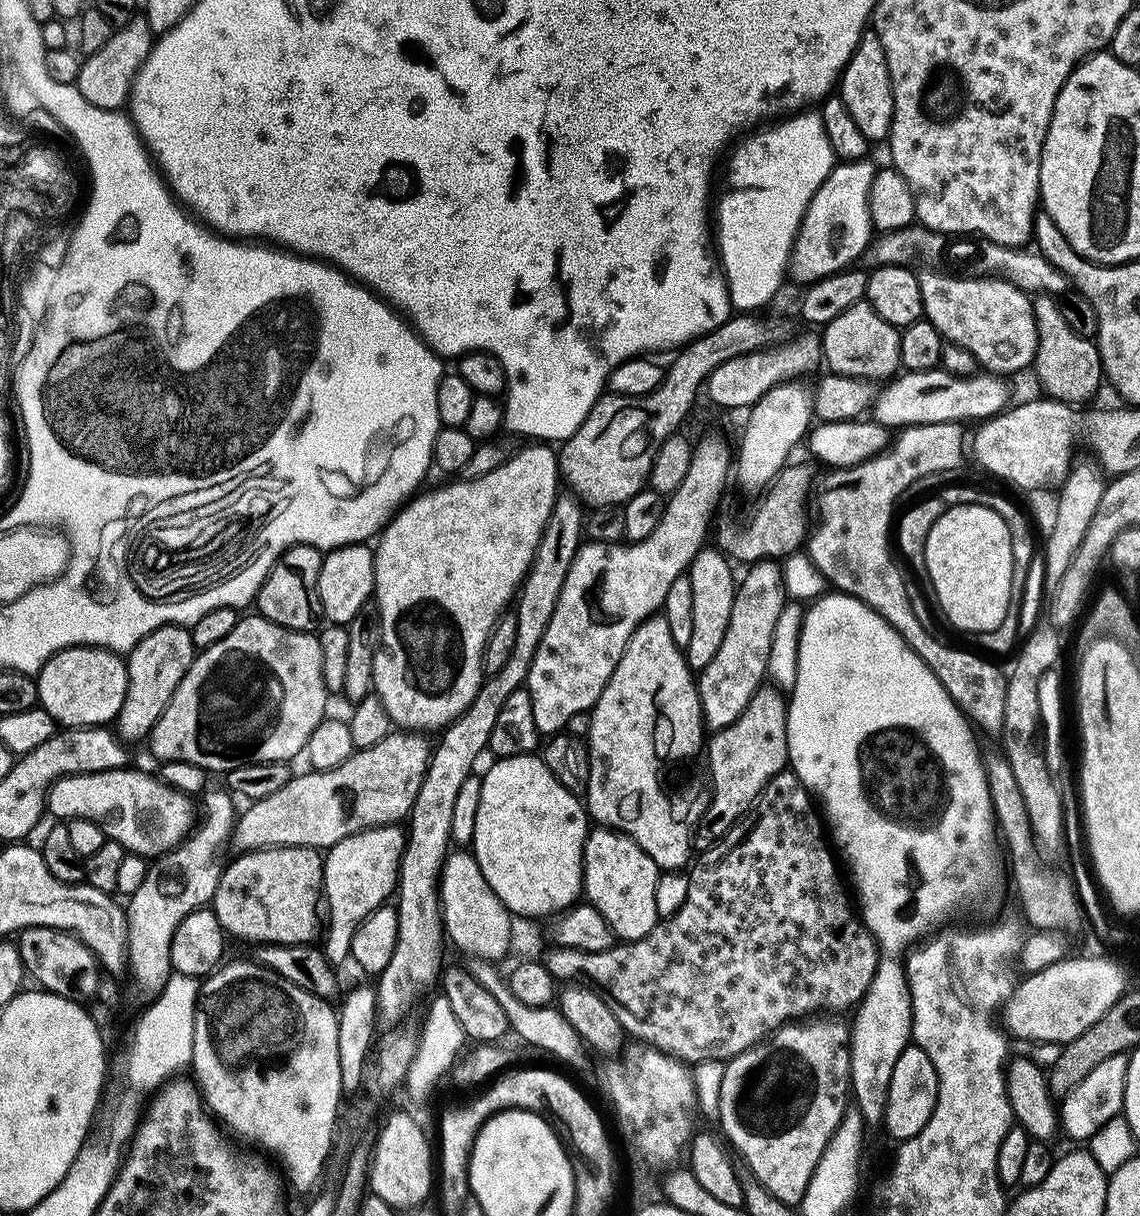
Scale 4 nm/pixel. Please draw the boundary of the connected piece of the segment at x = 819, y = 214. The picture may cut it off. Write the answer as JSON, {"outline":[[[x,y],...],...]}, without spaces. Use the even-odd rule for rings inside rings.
{"outline":[[[871,159],[853,164],[837,163],[836,169],[826,178],[822,190],[814,194],[810,210],[800,227],[790,265],[791,283],[807,286],[830,278],[839,272],[849,271],[860,262],[874,243],[870,192],[878,171]]]}

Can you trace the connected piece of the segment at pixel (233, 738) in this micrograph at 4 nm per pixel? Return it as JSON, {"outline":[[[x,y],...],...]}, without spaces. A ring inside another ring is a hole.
{"outline":[[[253,614],[249,620],[248,617],[241,619],[240,625],[234,630],[234,634],[222,638],[222,642],[218,642],[218,646],[205,648],[197,655],[194,666],[190,666],[190,674],[186,674],[186,678],[182,678],[182,686],[178,686],[170,706],[166,706],[166,714],[162,714],[158,726],[153,730],[150,745],[152,744],[153,754],[164,764],[186,762],[204,769],[209,774],[215,774],[215,772],[227,774],[249,766],[292,762],[299,752],[301,755],[307,749],[314,730],[318,730],[318,726],[329,715],[328,699],[330,699],[330,693],[326,686],[326,678],[322,678],[322,646],[320,645],[319,635],[291,632],[274,622],[270,622],[265,616]]]}

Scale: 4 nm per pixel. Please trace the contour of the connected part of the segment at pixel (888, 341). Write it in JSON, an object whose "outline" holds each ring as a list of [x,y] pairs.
{"outline":[[[868,302],[850,306],[842,318],[834,318],[828,327],[823,329],[824,364],[829,373],[838,376],[849,376],[853,382],[860,380],[893,379],[895,372],[901,371],[902,342],[901,329],[880,317]]]}

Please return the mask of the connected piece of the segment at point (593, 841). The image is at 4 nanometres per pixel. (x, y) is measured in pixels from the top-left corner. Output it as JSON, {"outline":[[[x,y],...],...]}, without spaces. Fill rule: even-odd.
{"outline":[[[603,826],[589,831],[584,851],[584,896],[587,903],[592,904],[594,910],[598,910],[602,918],[606,918],[606,922],[610,922],[610,930],[615,934],[617,941],[641,940],[656,929],[661,921],[657,901],[661,875],[662,869],[654,862],[654,858],[650,858],[650,854],[646,854],[646,850],[642,850],[642,846],[638,846],[638,842],[634,842],[629,836],[617,832],[614,828]]]}

